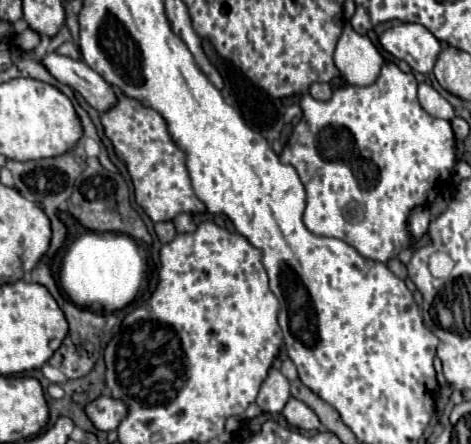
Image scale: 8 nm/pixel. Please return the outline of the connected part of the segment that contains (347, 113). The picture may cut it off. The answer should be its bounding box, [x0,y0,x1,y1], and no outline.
[279,64,455,262]

